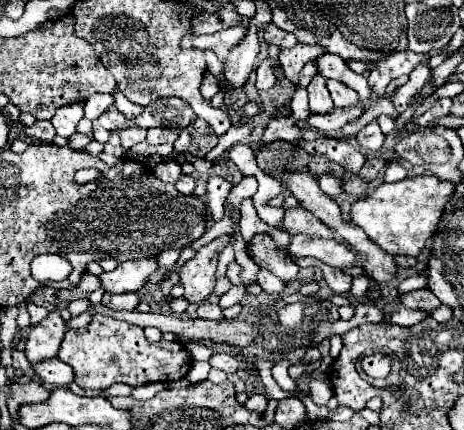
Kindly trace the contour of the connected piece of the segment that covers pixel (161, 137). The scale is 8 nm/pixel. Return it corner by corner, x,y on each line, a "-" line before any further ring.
148,129
146,141
150,145
162,145
162,143
174,143
180,131
176,129

